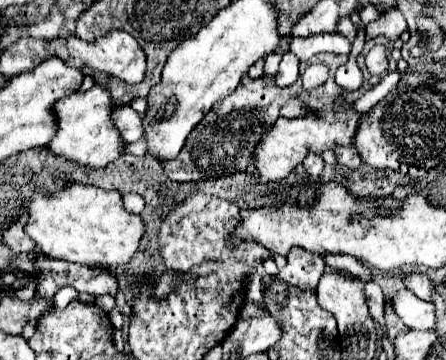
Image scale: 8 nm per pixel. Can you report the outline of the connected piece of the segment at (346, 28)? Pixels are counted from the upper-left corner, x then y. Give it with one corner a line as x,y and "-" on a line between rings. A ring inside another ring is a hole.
348,17
340,19
340,23
338,23
338,33
344,35
350,43
354,43
354,39
356,39
356,29
354,29
354,25
352,25
352,21
350,21

